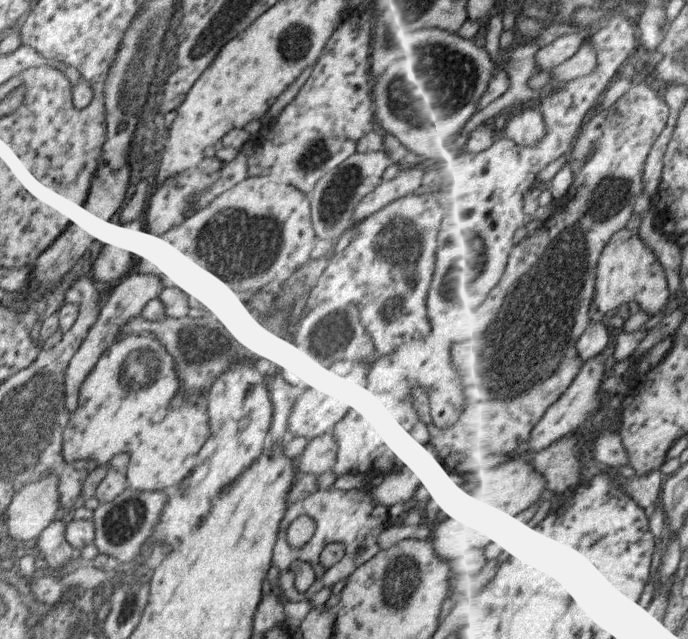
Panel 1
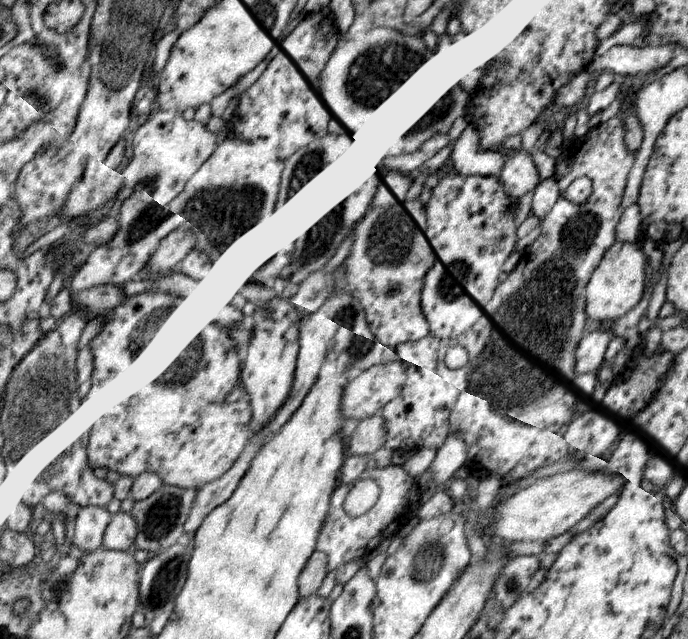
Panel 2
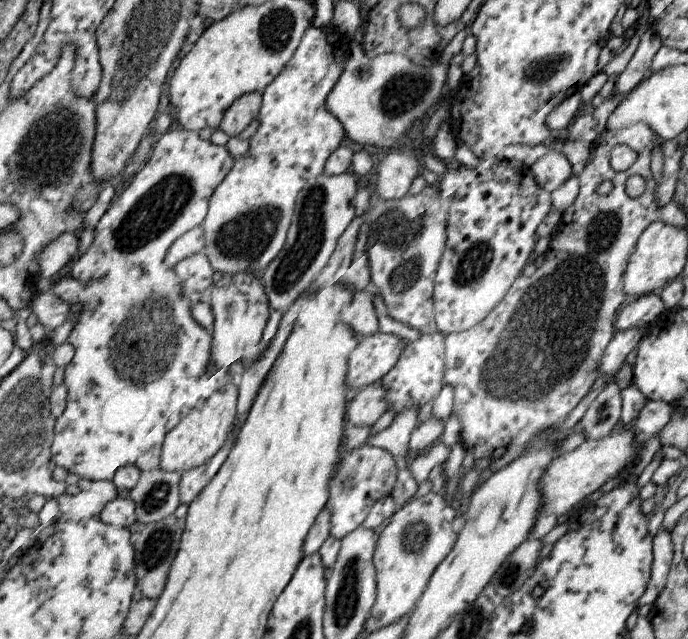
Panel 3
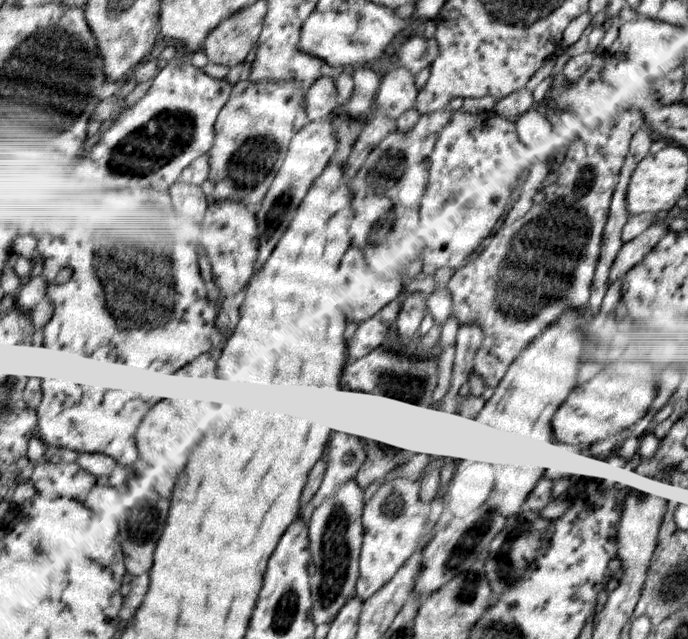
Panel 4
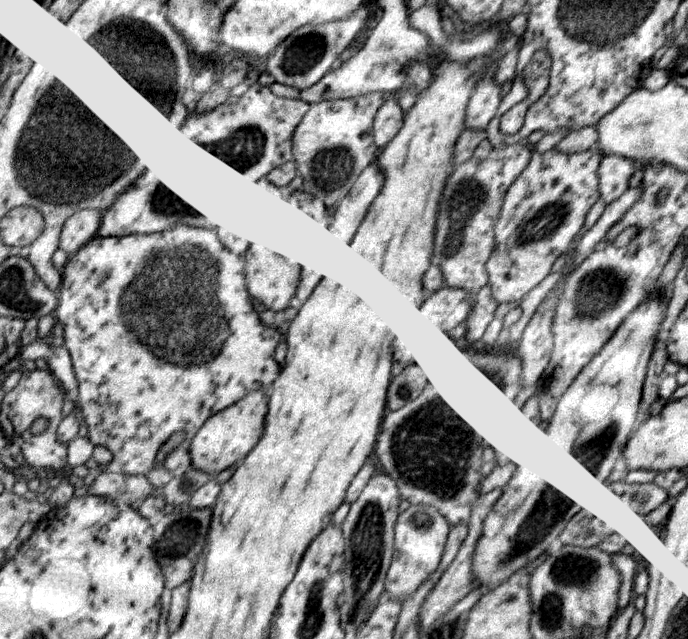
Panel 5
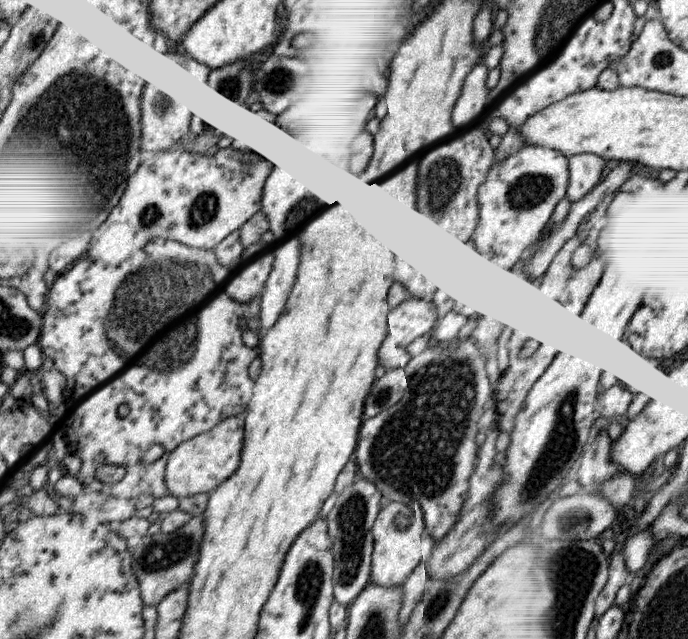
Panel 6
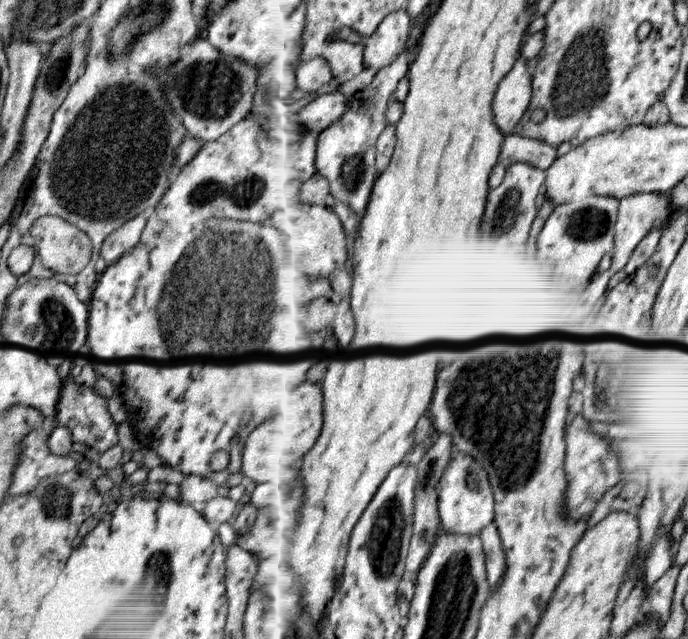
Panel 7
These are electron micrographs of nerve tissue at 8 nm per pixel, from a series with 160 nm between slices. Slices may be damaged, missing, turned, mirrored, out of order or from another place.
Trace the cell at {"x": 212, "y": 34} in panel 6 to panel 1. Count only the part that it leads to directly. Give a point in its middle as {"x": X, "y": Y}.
{"x": 245, "y": 79}

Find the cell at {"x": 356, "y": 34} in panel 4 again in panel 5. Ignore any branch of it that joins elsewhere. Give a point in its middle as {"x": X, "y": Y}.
{"x": 379, "y": 66}

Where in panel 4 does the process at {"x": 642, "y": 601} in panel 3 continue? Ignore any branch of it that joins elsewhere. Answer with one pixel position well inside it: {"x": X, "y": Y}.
{"x": 671, "y": 450}

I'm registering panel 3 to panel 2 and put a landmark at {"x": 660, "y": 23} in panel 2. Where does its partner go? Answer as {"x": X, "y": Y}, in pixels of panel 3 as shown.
{"x": 679, "y": 12}

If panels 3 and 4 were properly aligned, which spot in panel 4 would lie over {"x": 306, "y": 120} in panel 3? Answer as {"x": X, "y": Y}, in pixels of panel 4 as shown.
{"x": 292, "y": 55}

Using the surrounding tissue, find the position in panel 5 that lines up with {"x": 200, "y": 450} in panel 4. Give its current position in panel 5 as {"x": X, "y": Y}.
{"x": 235, "y": 472}

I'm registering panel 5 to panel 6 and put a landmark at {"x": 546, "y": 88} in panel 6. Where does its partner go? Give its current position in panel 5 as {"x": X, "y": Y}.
{"x": 601, "y": 94}

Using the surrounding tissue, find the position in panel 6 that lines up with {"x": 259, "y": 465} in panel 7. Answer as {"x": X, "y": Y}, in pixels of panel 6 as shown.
{"x": 188, "y": 482}

